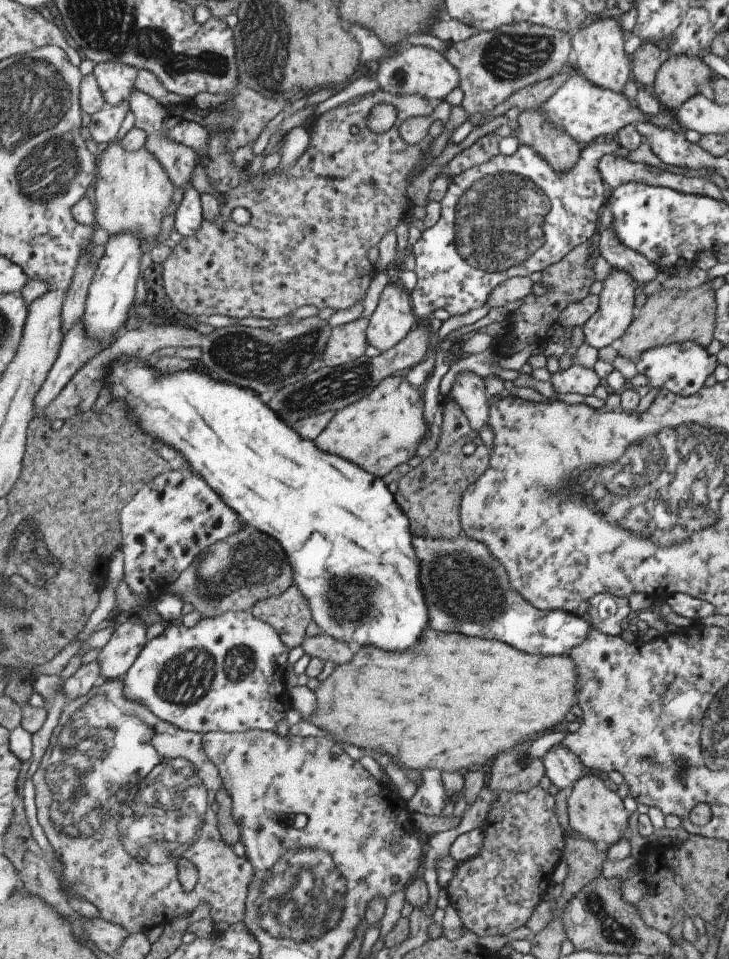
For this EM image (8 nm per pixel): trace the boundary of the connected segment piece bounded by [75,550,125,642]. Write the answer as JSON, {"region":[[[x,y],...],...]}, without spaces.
{"region":[[[117,550],[117,554],[113,554],[113,558],[111,558],[111,562],[109,562],[107,582],[105,582],[105,588],[103,588],[101,594],[99,594],[99,596],[101,596],[101,598],[99,598],[99,606],[97,606],[95,612],[91,614],[91,618],[89,618],[87,626],[83,628],[83,632],[75,636],[75,640],[87,642],[89,636],[91,636],[97,628],[101,628],[101,626],[105,624],[107,614],[109,614],[109,612],[113,610],[113,606],[115,606],[115,588],[117,588],[117,584],[123,580],[123,576],[125,576],[125,554],[123,554],[123,550]]]}

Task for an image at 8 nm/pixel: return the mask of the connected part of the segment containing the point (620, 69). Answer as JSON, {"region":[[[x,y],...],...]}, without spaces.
{"region":[[[617,18],[597,20],[585,26],[583,30],[577,30],[573,34],[573,70],[585,80],[593,82],[595,86],[607,88],[611,92],[621,92],[625,82],[631,78],[631,60],[623,52],[623,36],[621,28],[617,24]]]}

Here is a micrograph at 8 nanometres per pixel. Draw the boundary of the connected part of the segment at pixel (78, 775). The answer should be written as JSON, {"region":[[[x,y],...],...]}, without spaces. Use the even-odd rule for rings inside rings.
{"region":[[[113,678],[93,686],[87,696],[67,702],[49,738],[49,748],[39,770],[33,776],[37,820],[53,852],[65,864],[65,892],[69,898],[77,894],[77,898],[91,902],[103,920],[121,924],[131,934],[145,934],[153,926],[165,928],[177,918],[189,916],[199,904],[209,906],[215,922],[227,922],[229,926],[243,924],[247,920],[251,884],[257,876],[253,862],[247,856],[237,856],[225,840],[219,816],[211,812],[211,804],[217,802],[215,798],[225,786],[225,780],[205,752],[205,734],[187,732],[167,718],[159,718],[143,702],[127,700],[123,688],[123,678]],[[179,858],[187,858],[199,870],[193,892],[185,892],[179,882]]]}

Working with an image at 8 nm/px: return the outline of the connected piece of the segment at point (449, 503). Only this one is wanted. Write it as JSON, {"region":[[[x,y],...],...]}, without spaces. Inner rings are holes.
{"region":[[[453,402],[447,404],[443,434],[439,436],[439,448],[427,460],[423,460],[421,466],[411,468],[411,472],[399,480],[399,490],[395,494],[399,506],[411,520],[413,536],[449,538],[449,540],[459,538],[465,532],[461,518],[461,504],[465,492],[489,470],[491,462],[493,462],[493,448],[483,444],[479,432],[471,426],[471,420],[453,420]],[[469,442],[477,446],[473,456],[463,454],[463,448]]]}

